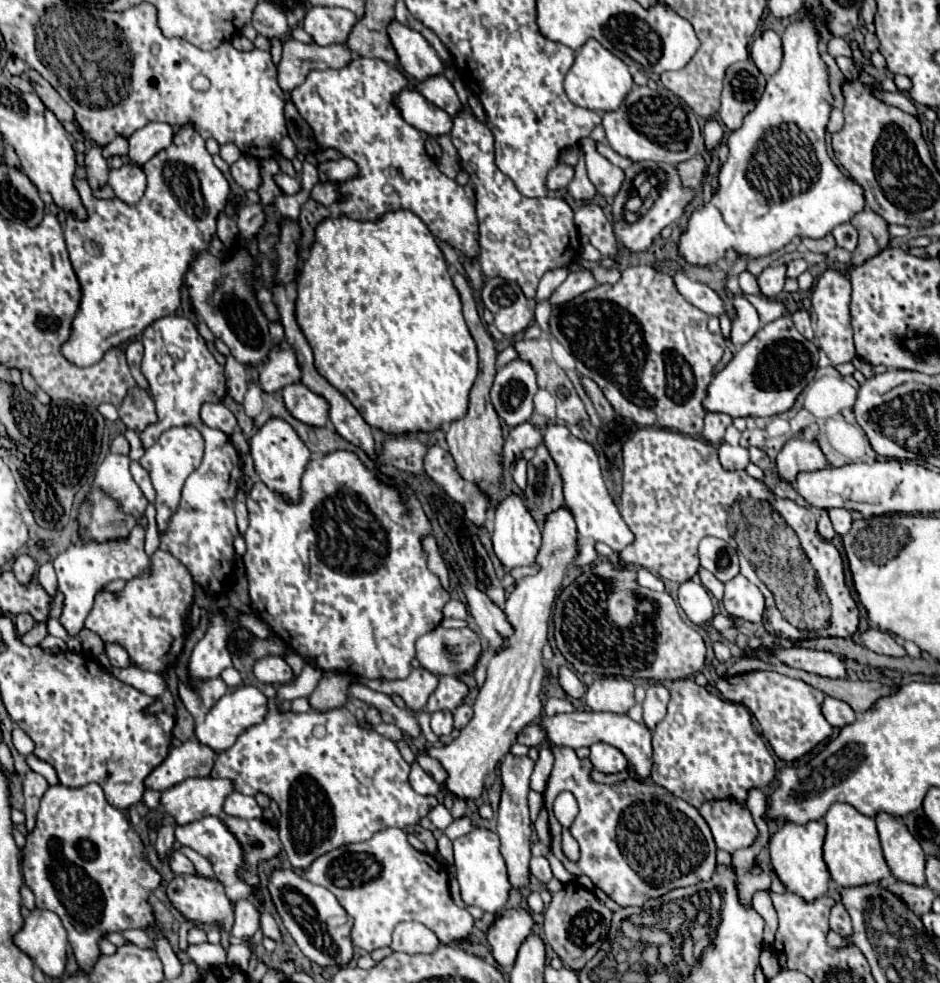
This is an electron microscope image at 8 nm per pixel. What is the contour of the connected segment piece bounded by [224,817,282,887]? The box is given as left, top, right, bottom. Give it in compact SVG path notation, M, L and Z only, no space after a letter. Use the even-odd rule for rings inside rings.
M226 817L224 823L236 835L236 839L240 841L240 845L246 853L246 861L244 861L246 867L242 871L242 877L248 885L256 887L258 885L258 875L256 875L258 861L276 857L282 847L276 825L270 821L264 821L264 819L246 821L246 819L238 819L238 817Z

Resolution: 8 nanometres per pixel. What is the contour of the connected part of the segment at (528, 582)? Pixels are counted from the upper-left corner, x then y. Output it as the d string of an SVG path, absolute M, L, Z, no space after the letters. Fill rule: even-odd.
M566 507L546 515L542 525L542 547L536 555L538 573L516 581L514 591L506 599L504 613L514 627L514 635L510 637L510 645L504 651L498 651L488 665L488 677L474 703L472 721L450 745L428 749L428 753L440 761L448 775L440 787L440 795L436 795L438 803L442 803L446 795L464 799L466 803L480 799L488 775L496 771L498 761L502 761L510 745L516 743L516 733L540 717L542 703L538 695L544 679L542 647L546 645L548 619L552 613L550 609L556 593L560 591L564 575L578 557L578 539L574 517Z

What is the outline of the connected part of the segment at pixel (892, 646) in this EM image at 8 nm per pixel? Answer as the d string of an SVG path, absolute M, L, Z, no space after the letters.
M870 627L866 629L864 633L860 633L860 639L862 639L862 645L876 651L876 653L882 653L882 655L892 655L892 657L902 657L906 655L904 647L900 647L894 637L886 631L880 631L876 627Z

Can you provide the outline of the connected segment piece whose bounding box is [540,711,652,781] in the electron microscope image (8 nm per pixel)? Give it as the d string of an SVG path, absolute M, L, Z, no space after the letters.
M574 711L574 713L558 713L554 717L544 717L540 721L544 729L548 731L548 741L560 747L590 747L594 743L608 743L616 749L620 749L626 759L630 761L632 769L636 769L636 775L646 781L650 777L652 769L652 745L650 737L652 733L642 725L632 721L628 715L616 715L616 713L594 713L594 711Z

